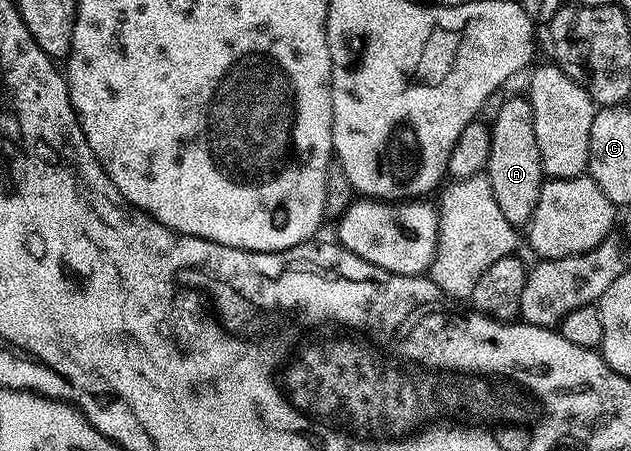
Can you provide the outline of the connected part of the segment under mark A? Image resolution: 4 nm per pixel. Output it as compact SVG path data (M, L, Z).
M526 96L511 97L495 113L495 122L490 122L491 146L485 175L493 187L493 199L497 199L497 207L501 207L501 215L509 219L516 227L526 226L533 215L533 207L537 207L537 199L541 195L541 187L545 174L541 167L541 151L537 147L537 131L533 131L533 107Z

